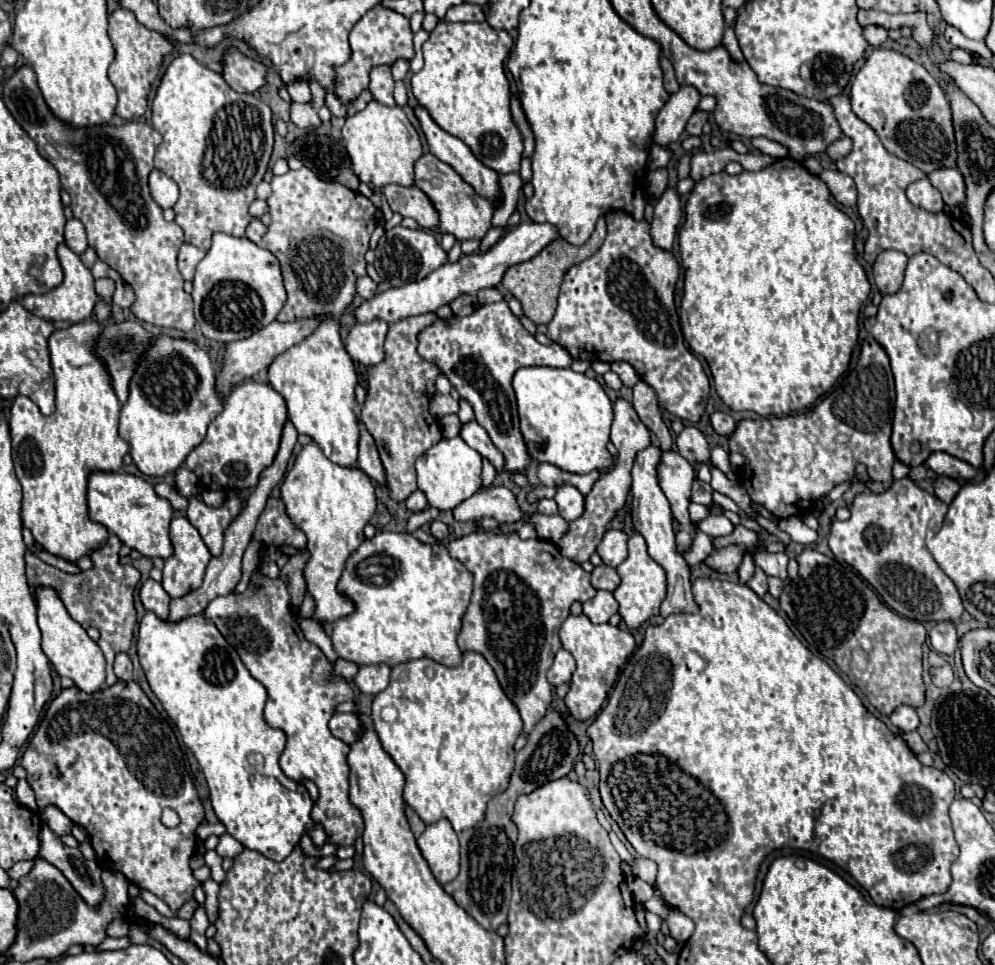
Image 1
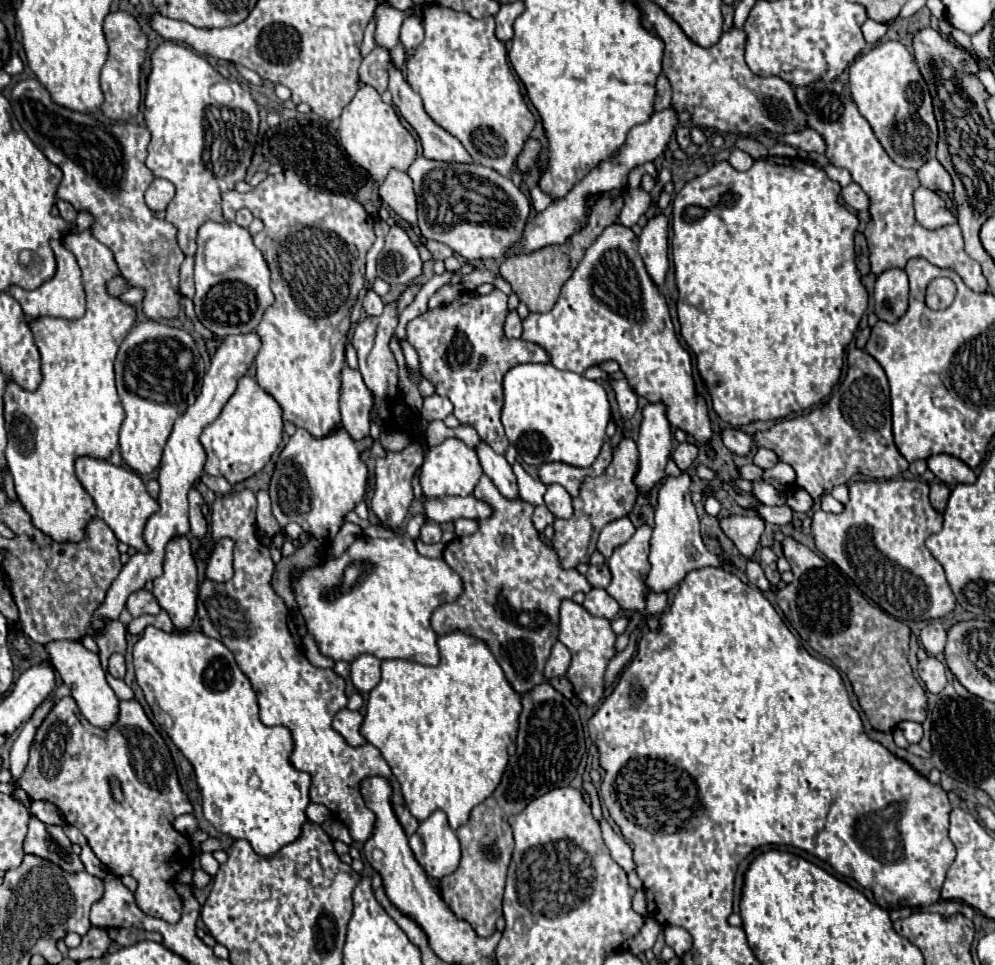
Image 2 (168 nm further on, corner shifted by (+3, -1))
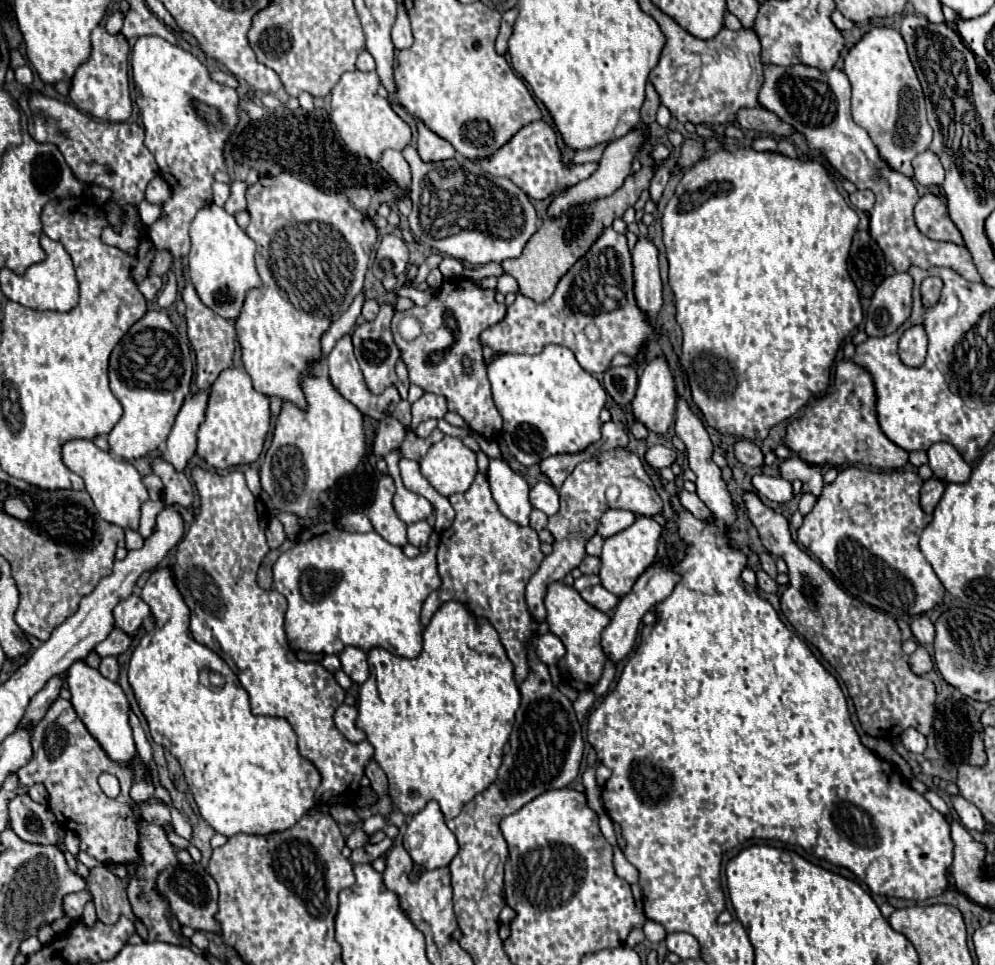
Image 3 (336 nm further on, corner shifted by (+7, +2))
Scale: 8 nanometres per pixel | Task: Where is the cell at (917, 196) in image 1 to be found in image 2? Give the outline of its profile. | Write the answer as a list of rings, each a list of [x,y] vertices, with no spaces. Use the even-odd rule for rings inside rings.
[[[922,186],[914,192],[914,210],[916,210],[916,220],[930,230],[956,222],[952,212],[946,208],[944,200],[936,192]]]

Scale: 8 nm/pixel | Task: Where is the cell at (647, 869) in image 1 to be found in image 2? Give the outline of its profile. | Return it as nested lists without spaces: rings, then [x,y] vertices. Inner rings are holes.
[[[602,820],[602,836],[604,836],[604,842],[606,846],[610,848],[610,854],[612,858],[620,864],[620,868],[624,868],[626,874],[634,872],[636,870],[636,862],[634,862],[634,856],[632,856],[632,848],[626,844],[626,840],[622,836],[618,836],[606,820]]]

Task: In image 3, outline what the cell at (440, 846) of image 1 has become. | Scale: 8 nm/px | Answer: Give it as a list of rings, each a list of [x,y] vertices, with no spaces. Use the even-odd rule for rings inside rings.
[[[430,801],[420,813],[416,813],[404,833],[404,847],[414,863],[424,869],[438,869],[450,865],[458,853],[454,833],[446,827],[444,815],[436,801]]]

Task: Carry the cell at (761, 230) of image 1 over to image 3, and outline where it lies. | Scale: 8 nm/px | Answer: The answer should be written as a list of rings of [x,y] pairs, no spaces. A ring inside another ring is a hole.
[[[754,149],[738,151],[716,151],[714,155],[698,161],[690,167],[678,181],[672,199],[668,201],[662,215],[664,245],[668,257],[668,285],[674,291],[676,321],[682,329],[682,355],[680,363],[686,369],[692,399],[702,411],[708,425],[712,425],[722,435],[732,435],[736,439],[766,439],[770,429],[790,417],[794,417],[806,401],[824,391],[830,383],[830,367],[834,363],[836,351],[844,337],[863,320],[858,291],[848,275],[848,251],[852,245],[852,235],[858,227],[858,215],[848,207],[836,183],[830,179],[828,171],[816,161],[792,159],[780,153],[760,153]]]

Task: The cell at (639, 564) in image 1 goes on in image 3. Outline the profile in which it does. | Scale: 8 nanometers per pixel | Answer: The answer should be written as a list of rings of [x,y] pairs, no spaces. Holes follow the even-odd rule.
[[[638,517],[628,529],[608,537],[602,547],[602,555],[600,555],[600,559],[602,559],[602,569],[600,569],[602,585],[618,597],[624,597],[626,593],[630,593],[634,581],[654,561],[660,533],[662,533],[662,527],[652,517]]]

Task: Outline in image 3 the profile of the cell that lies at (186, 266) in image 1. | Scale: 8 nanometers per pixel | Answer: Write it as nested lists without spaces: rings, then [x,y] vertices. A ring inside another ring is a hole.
[[[186,283],[182,299],[186,303],[186,333],[192,343],[192,349],[196,353],[196,387],[198,391],[206,391],[212,381],[228,367],[232,367],[232,355],[234,355],[234,343],[236,343],[236,331],[234,323],[228,323],[224,317],[216,317],[212,309],[208,309],[200,297],[196,295],[192,283]]]

